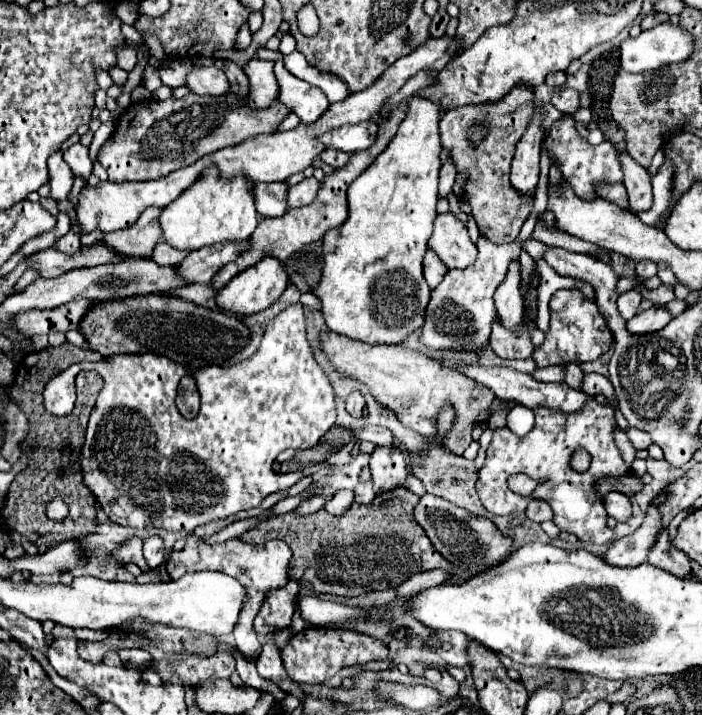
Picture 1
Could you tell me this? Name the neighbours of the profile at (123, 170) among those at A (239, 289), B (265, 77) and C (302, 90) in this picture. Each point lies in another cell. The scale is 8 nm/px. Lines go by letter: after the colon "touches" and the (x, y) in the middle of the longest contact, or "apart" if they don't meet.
A: apart
B: touches (259, 108)
C: touches (284, 104)

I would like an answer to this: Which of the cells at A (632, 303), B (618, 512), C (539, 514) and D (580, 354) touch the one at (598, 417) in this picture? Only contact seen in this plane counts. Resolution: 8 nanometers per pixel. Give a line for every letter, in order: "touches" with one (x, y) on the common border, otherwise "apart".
A: apart
B: touches (604, 506)
C: touches (548, 504)
D: apart

